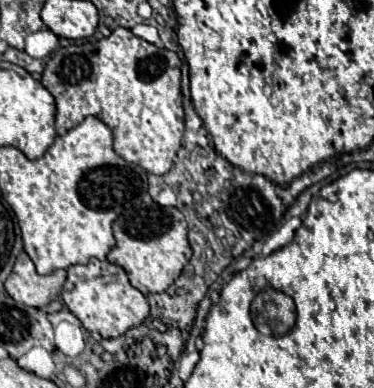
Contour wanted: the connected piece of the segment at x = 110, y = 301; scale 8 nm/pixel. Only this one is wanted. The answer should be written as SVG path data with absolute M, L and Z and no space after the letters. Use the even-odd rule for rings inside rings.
M92 259L86 265L68 267L68 279L62 289L62 299L68 309L80 319L84 329L88 329L90 333L98 331L102 337L120 337L128 329L140 325L150 313L146 295L130 285L126 271L120 265L100 259Z

